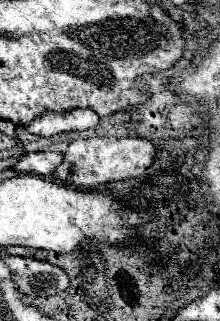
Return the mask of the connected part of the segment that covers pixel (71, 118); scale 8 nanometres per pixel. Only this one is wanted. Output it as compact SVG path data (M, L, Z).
M79 108L79 110L63 110L63 112L43 112L41 116L35 116L33 122L25 128L37 136L55 136L61 132L95 128L97 124L99 124L99 116L91 108Z

